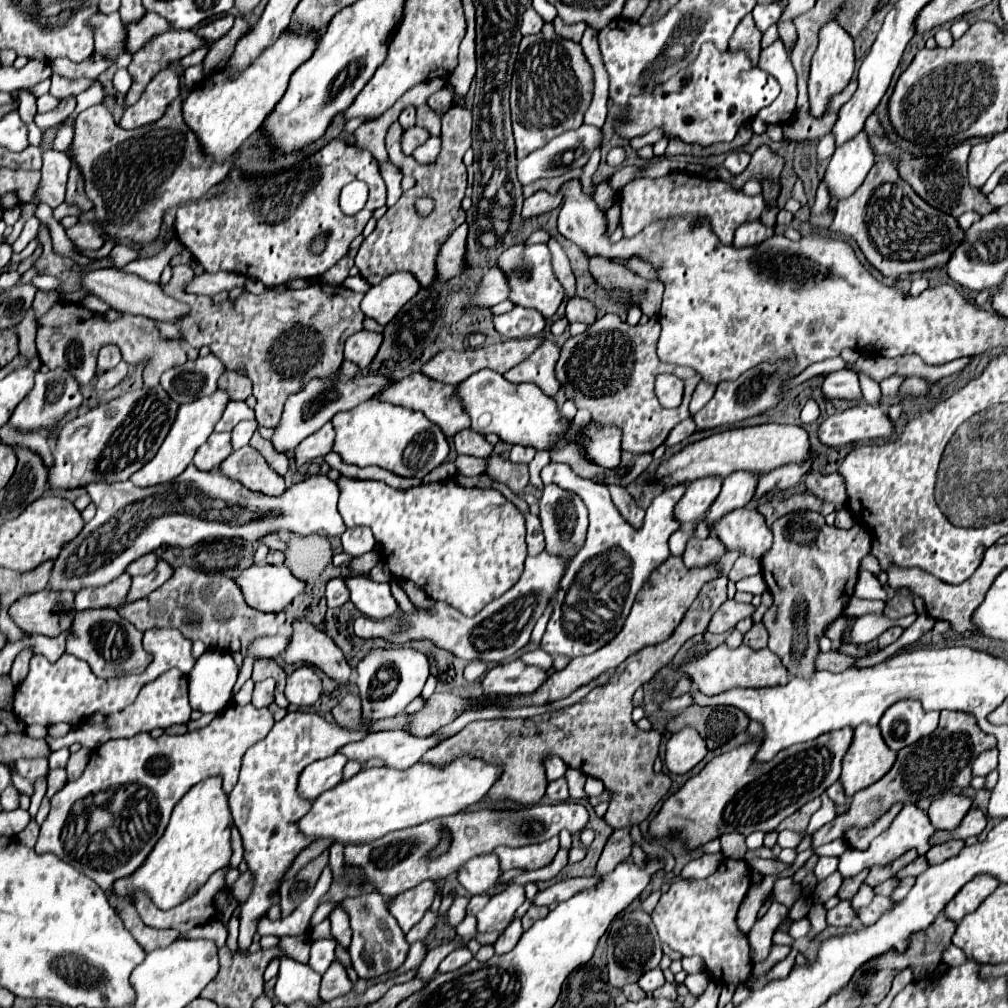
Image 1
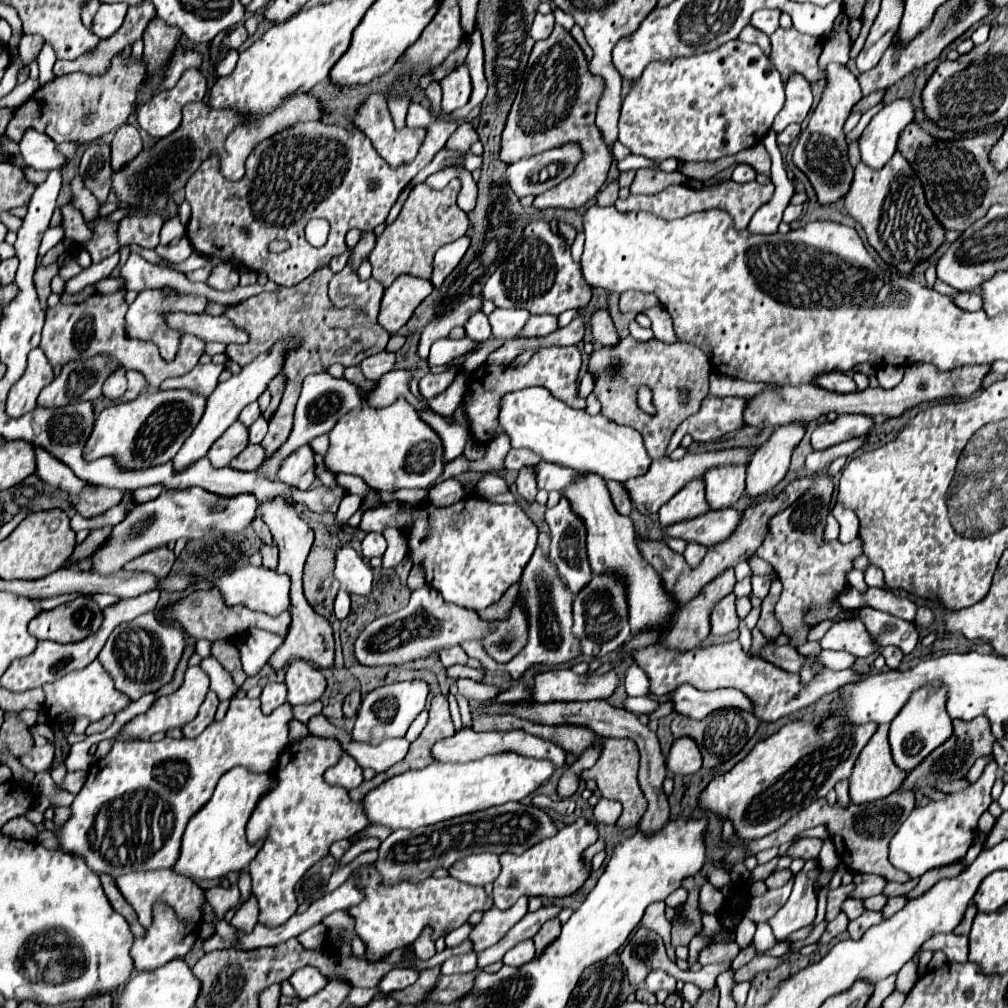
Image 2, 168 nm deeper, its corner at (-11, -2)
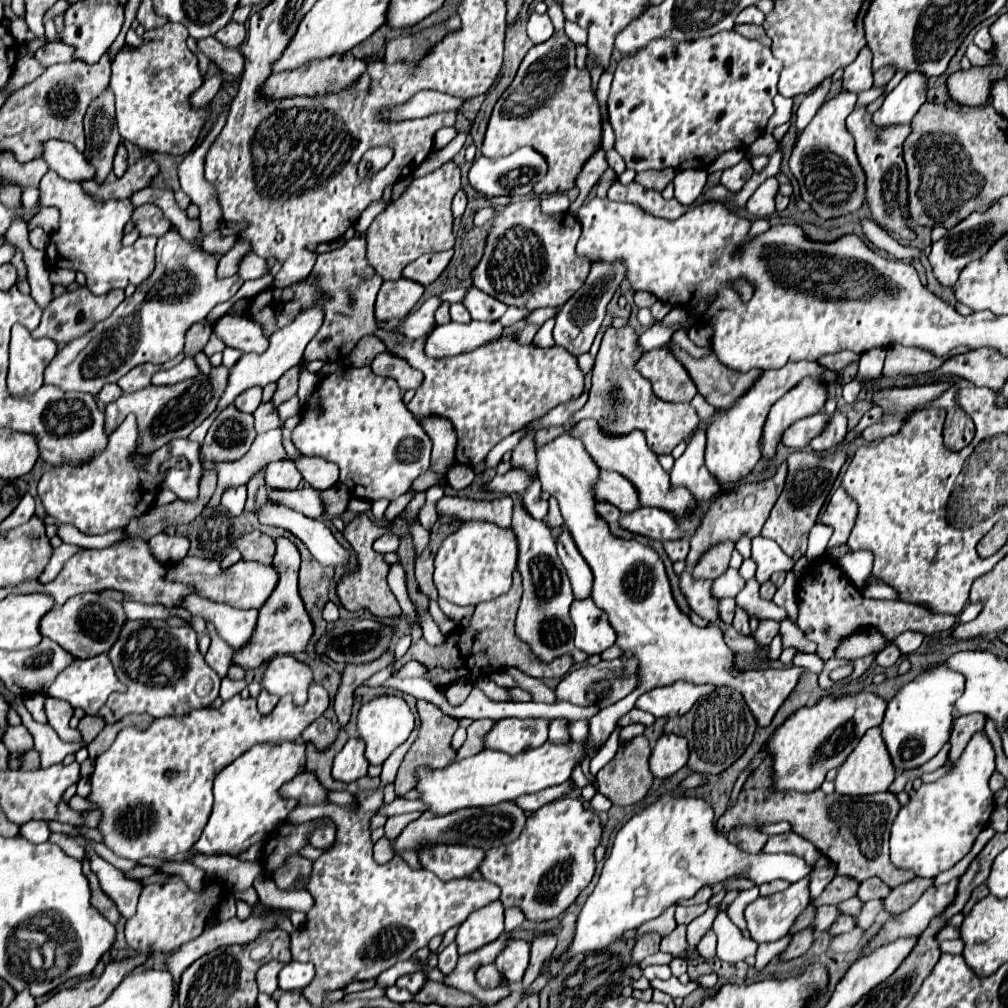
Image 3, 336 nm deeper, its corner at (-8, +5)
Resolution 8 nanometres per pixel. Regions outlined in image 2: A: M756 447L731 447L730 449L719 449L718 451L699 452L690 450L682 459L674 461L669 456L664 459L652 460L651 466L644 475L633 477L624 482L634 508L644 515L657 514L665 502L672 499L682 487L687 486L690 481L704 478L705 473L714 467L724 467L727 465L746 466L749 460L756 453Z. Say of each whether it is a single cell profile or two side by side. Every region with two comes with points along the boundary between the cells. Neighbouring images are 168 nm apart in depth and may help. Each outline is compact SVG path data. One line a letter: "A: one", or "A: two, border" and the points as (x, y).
A: one

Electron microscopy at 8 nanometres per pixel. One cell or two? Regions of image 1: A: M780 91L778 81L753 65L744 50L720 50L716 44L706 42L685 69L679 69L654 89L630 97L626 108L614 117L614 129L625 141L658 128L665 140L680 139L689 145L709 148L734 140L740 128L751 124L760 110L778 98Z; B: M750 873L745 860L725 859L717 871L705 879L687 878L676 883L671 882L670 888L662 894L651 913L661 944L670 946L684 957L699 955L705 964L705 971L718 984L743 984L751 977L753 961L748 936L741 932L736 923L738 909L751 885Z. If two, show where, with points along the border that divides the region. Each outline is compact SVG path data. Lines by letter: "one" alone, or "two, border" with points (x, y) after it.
A: one
B: one

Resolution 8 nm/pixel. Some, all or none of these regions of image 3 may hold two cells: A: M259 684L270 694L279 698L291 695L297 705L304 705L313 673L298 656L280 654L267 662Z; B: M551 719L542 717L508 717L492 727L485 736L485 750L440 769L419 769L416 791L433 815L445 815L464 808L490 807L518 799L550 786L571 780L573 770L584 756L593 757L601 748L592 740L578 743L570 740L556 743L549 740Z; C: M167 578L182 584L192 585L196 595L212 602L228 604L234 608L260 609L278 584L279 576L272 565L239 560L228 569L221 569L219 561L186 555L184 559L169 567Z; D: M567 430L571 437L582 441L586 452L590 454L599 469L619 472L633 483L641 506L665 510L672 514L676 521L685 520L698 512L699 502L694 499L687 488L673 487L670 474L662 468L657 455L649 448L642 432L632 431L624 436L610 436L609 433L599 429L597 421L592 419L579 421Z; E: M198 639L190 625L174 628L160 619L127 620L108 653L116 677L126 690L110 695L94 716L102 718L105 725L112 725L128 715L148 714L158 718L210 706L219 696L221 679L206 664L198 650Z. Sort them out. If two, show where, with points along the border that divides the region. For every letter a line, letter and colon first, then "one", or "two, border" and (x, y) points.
A: one
B: two, border (548, 739), (537, 747), (513, 755), (497, 749), (485, 749)
C: one
D: one
E: one

